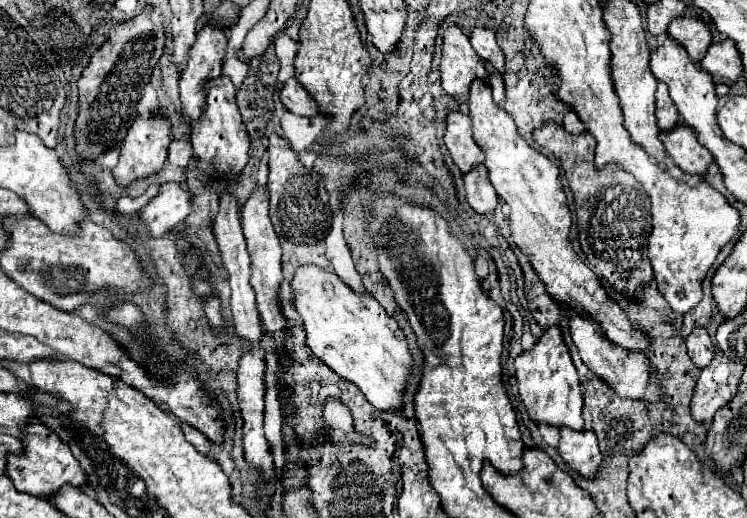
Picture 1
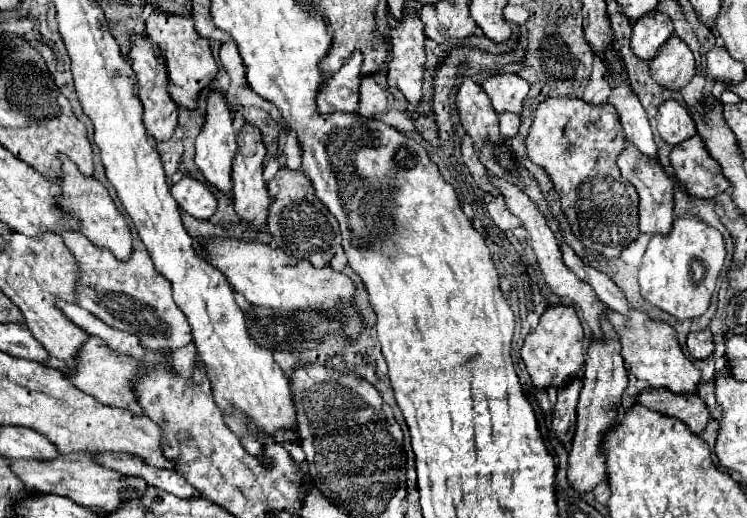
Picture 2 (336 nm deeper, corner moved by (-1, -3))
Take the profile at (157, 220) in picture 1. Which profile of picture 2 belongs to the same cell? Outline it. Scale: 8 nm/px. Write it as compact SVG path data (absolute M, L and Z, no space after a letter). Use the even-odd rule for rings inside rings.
M183 177L179 183L175 183L171 187L171 195L183 211L197 219L209 219L217 209L217 197L207 185L193 177Z

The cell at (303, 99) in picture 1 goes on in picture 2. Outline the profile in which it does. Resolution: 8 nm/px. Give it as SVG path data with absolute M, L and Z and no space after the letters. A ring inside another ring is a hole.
M353 51L351 61L323 83L323 89L317 95L317 107L321 113L351 113L359 109L359 85L363 79L361 65L363 55L359 51Z

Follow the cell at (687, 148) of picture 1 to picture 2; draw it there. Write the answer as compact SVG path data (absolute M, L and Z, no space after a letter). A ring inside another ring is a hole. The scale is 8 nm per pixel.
M695 135L671 149L671 167L687 193L699 199L713 199L731 185L721 173L721 165L709 155L705 141Z

